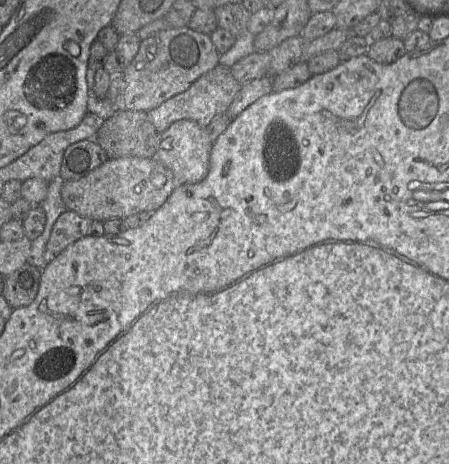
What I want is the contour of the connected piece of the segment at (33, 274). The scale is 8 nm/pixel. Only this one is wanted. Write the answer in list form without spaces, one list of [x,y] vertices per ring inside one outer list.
[[[25,263],[6,276],[2,295],[13,308],[28,306],[39,291],[43,267]]]

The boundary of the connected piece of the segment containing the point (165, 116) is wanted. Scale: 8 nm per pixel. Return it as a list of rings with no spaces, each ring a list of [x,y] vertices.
[[[218,64],[194,81],[186,91],[176,94],[157,108],[147,111],[147,115],[159,134],[173,122],[182,119],[191,120],[201,127],[206,127],[216,115],[227,112],[241,86],[233,78],[229,67]]]

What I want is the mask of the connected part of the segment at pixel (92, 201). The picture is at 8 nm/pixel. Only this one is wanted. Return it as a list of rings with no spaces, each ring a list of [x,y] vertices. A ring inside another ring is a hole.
[[[154,158],[108,159],[84,177],[62,183],[61,196],[68,210],[90,220],[124,219],[138,212],[154,212],[170,197],[177,182],[172,172]]]

